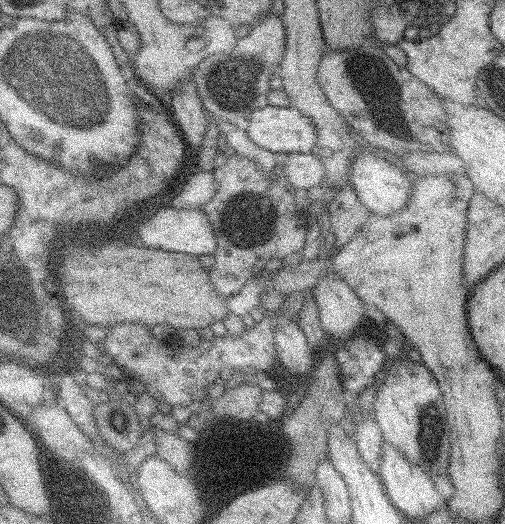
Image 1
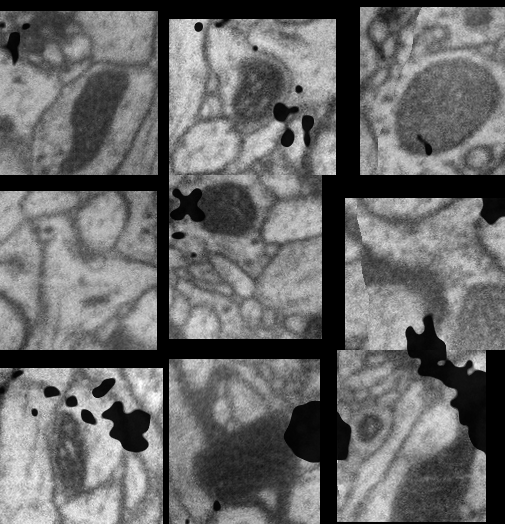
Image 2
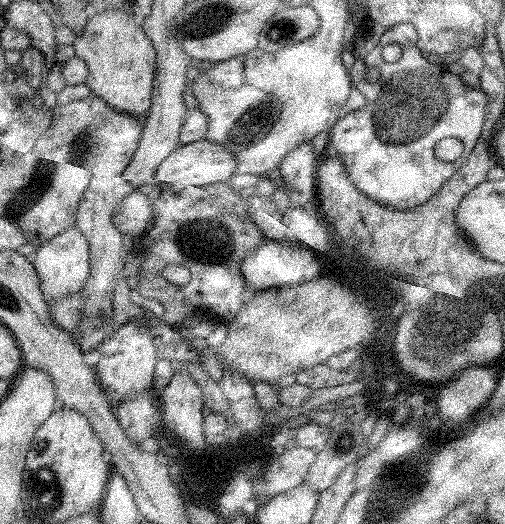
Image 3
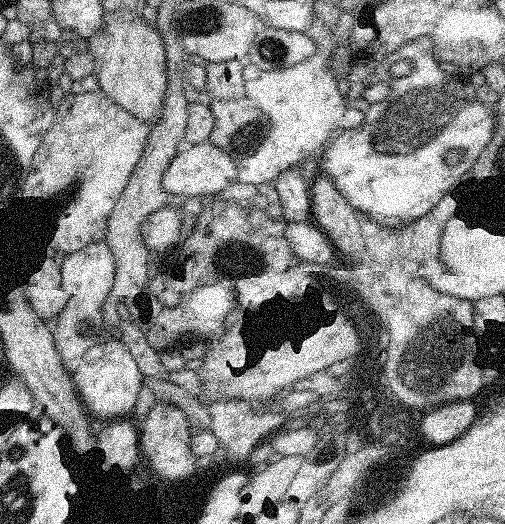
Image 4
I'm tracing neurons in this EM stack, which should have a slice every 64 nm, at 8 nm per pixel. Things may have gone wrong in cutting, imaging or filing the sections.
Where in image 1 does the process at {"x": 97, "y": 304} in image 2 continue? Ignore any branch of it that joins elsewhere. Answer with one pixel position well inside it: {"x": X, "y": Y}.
{"x": 413, "y": 262}

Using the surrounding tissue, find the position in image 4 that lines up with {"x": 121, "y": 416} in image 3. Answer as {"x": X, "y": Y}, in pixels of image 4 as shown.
{"x": 100, "y": 429}

